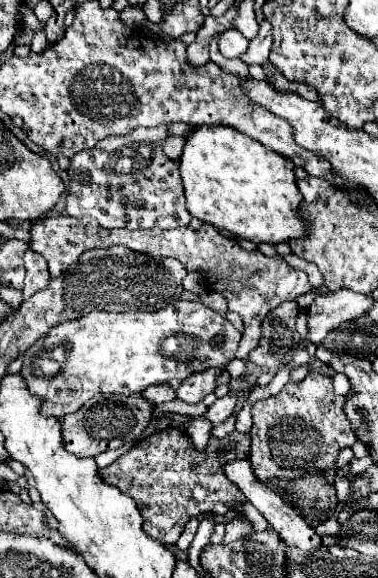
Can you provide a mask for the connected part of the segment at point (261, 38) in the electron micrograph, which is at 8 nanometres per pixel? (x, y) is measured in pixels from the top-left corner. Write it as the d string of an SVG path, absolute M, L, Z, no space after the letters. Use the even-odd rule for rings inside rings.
M262 19L260 21L260 31L250 41L248 53L242 57L242 61L246 61L248 65L254 65L254 63L262 65L262 63L266 63L268 53L270 53L270 45L272 45L272 25L266 19Z

